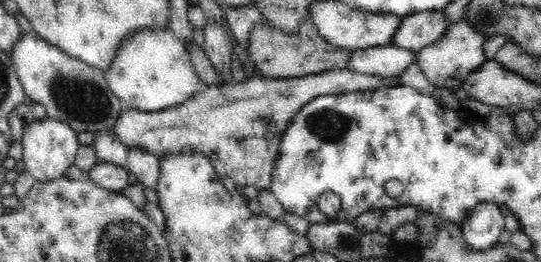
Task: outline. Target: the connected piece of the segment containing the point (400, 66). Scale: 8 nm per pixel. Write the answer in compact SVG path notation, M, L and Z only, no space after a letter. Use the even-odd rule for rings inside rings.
M389 44L385 47L369 47L368 49L351 50L351 60L349 60L349 70L361 72L365 75L377 76L380 78L397 77L403 74L404 70L416 63L415 51L399 48L396 44Z

